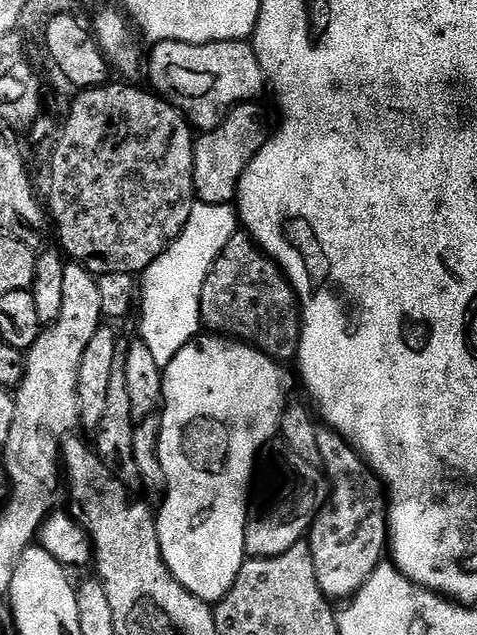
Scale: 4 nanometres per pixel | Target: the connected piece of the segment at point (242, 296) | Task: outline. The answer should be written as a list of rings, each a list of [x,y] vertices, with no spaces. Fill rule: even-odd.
[[[236,231],[233,238],[221,250],[221,254],[213,262],[209,274],[205,278],[205,286],[201,290],[202,327],[208,333],[226,336],[250,344],[257,351],[265,353],[272,360],[294,361],[299,355],[299,339],[301,338],[301,309],[299,299],[291,289],[287,276],[279,269],[279,265],[247,235],[246,231]]]

